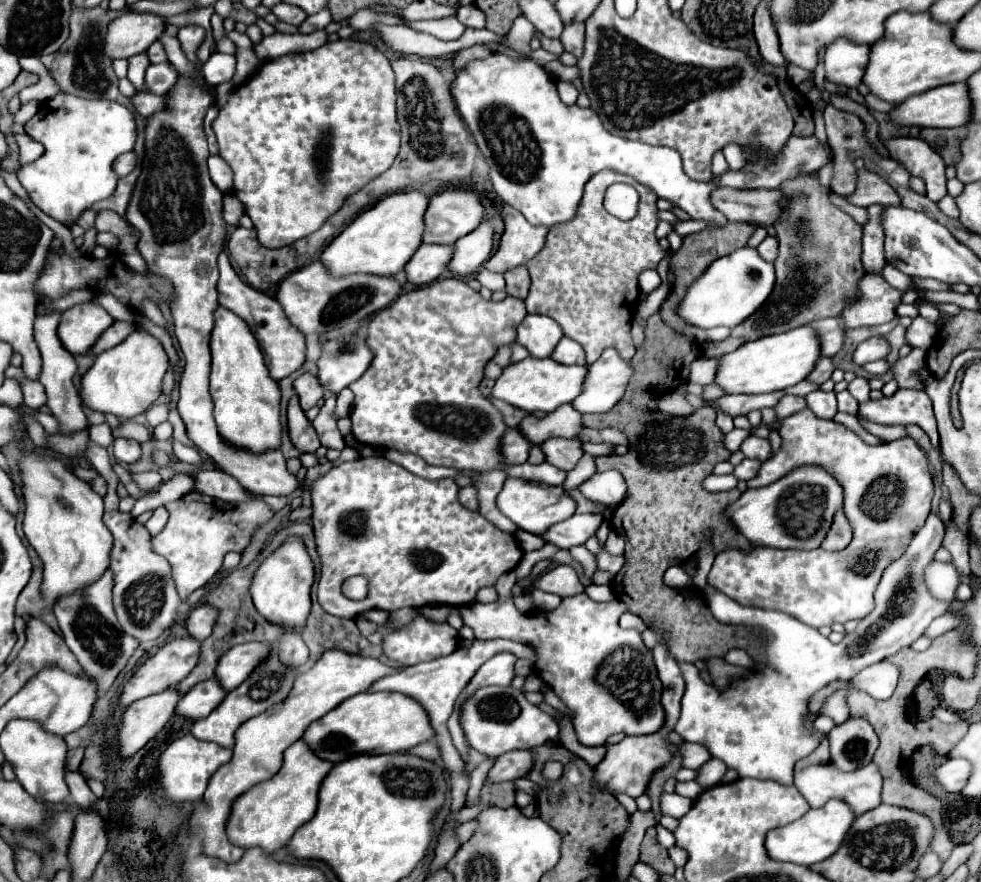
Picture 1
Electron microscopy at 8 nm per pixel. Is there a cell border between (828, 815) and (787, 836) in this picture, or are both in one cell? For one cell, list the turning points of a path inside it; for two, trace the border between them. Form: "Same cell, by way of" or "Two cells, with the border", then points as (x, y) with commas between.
Same cell, by way of (808, 822)

